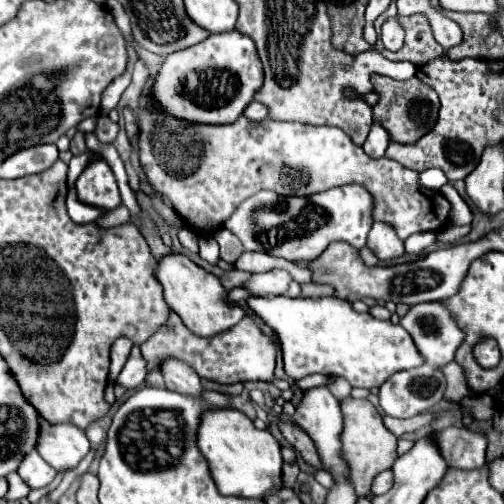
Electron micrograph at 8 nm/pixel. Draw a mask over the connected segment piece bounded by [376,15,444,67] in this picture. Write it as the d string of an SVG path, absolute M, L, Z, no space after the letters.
M410 15L410 17L402 17L398 19L400 25L406 31L406 43L400 51L392 53L386 51L386 47L382 45L382 41L378 39L376 49L390 61L410 61L416 67L422 67L424 63L430 63L432 59L444 57L444 49L442 45L438 45L434 41L432 29L428 25L428 19L424 15Z

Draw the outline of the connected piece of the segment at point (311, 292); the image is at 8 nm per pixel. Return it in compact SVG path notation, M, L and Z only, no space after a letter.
M304 283L300 285L302 297L334 296L334 290L328 285L317 285L315 283Z

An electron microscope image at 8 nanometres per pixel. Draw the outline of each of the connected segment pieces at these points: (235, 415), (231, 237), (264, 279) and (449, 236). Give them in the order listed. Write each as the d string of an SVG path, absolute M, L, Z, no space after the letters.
M230 407L206 409L200 417L200 431L196 435L200 453L204 455L204 459L208 459L212 479L222 495L262 499L266 493L272 493L282 487L280 443L270 431L256 429L254 423L242 411Z
M218 229L216 231L216 241L220 245L220 257L226 263L236 263L236 259L244 253L242 241L234 233L230 233L228 229Z
M274 269L274 271L268 271L268 273L252 275L252 279L248 281L248 291L252 291L254 295L260 295L260 297L286 295L290 281L292 281L292 277L290 277L288 271Z
M448 226L438 236L437 239L443 242L452 242L458 238L466 236L472 229L472 226Z

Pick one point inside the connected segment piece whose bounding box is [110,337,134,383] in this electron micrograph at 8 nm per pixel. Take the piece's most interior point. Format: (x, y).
(121, 349)

